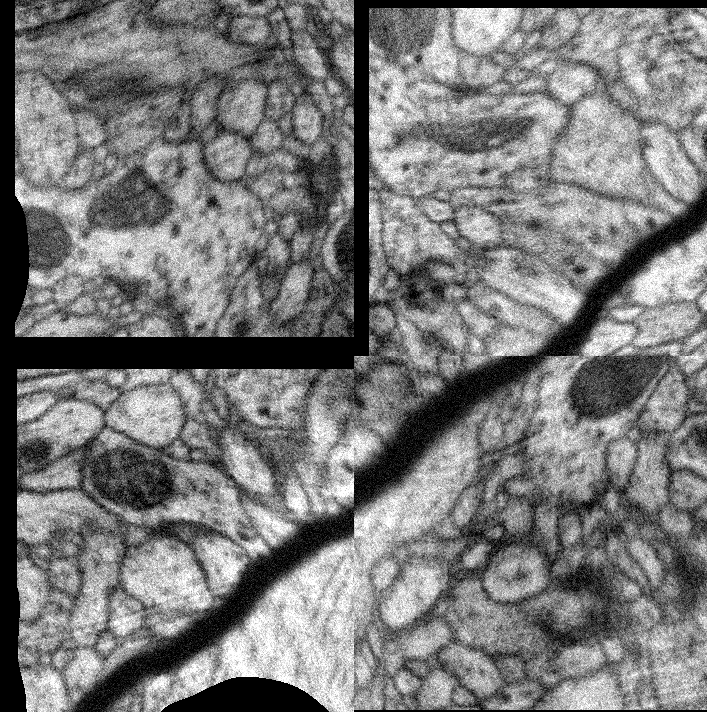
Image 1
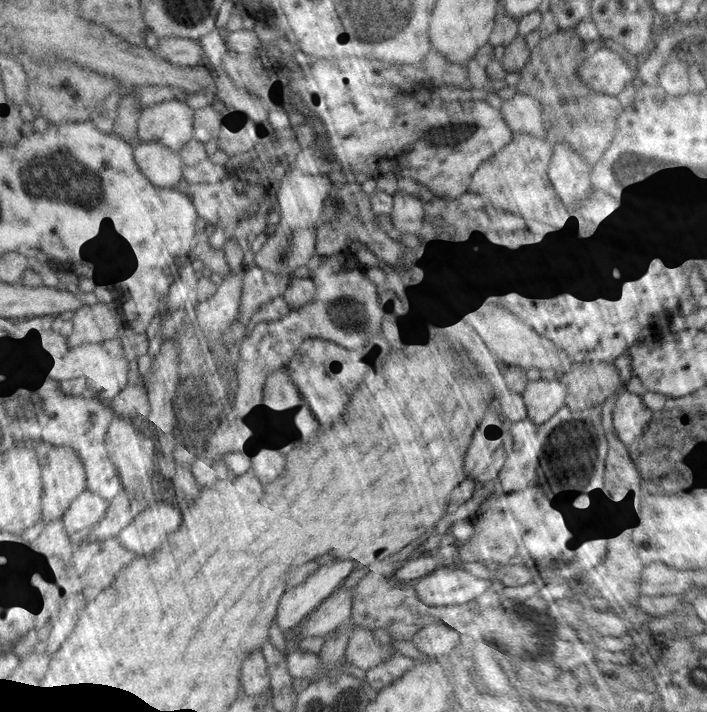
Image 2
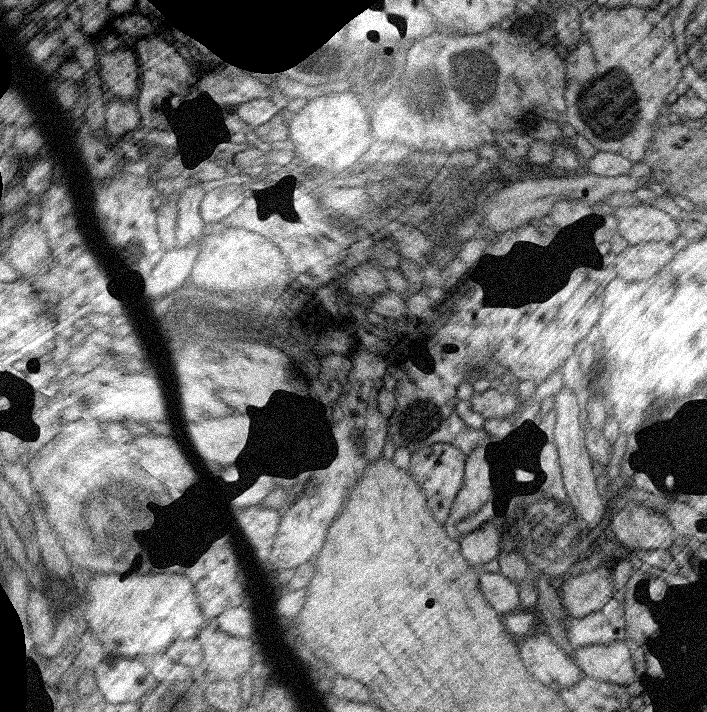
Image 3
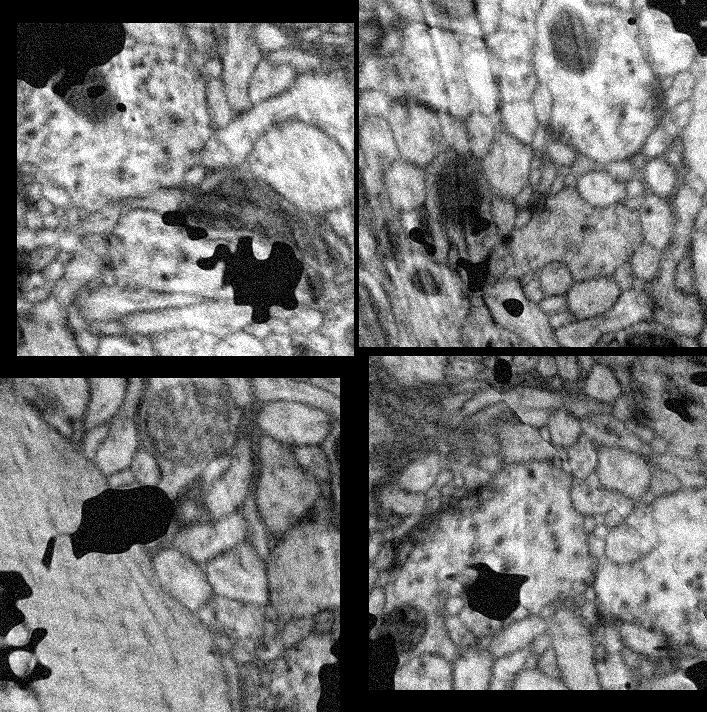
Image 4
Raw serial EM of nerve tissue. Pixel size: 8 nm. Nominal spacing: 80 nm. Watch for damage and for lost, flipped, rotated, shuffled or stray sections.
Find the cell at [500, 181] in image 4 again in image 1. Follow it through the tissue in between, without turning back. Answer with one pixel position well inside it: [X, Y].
[650, 485]

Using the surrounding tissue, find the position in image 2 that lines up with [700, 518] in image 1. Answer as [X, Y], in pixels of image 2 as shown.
[672, 602]

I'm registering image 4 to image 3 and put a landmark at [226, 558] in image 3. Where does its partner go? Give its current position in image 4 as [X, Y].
[519, 36]

